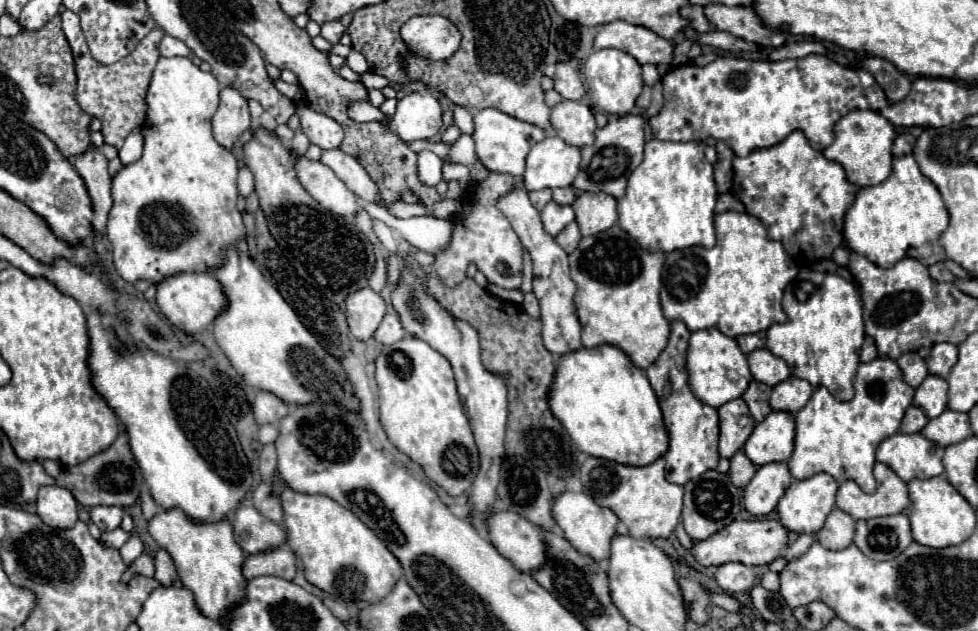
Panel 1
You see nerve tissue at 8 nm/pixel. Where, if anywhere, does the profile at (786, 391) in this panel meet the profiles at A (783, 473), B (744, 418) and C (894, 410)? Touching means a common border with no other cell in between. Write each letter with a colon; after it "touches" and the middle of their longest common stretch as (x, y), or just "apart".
A: apart
B: apart
C: touches (807, 402)

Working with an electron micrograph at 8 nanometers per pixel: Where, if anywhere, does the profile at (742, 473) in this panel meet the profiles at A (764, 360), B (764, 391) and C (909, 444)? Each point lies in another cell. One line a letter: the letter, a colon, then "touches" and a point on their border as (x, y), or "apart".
A: apart
B: apart
C: apart

